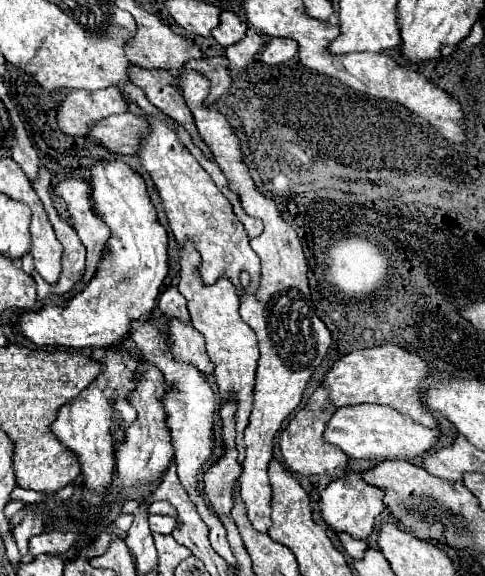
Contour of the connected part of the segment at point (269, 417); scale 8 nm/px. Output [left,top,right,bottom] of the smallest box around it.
[177,72,331,532]

